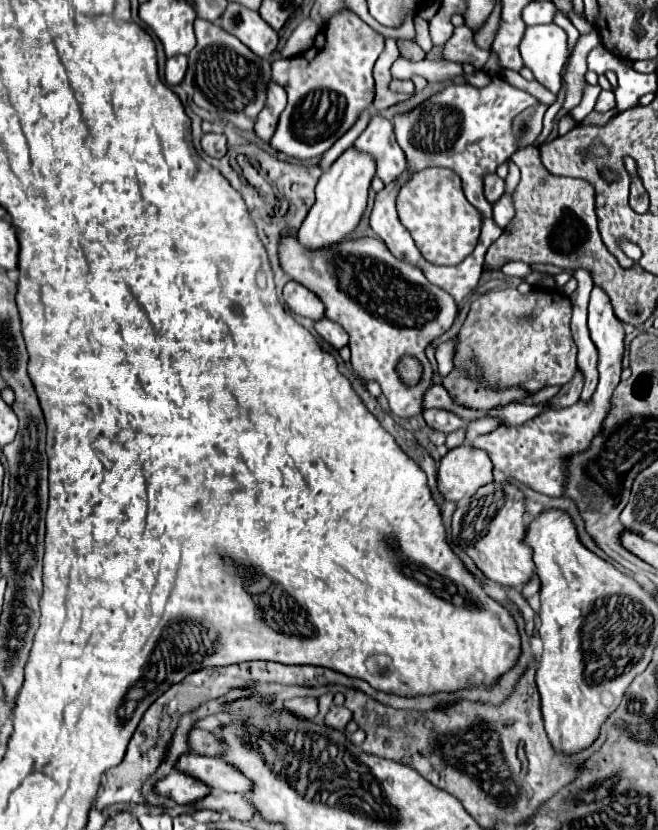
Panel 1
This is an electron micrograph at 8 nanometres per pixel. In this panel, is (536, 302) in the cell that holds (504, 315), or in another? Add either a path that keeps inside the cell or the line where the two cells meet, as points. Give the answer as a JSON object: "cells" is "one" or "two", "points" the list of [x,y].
{"cells":"one","points":[[519,309]]}

